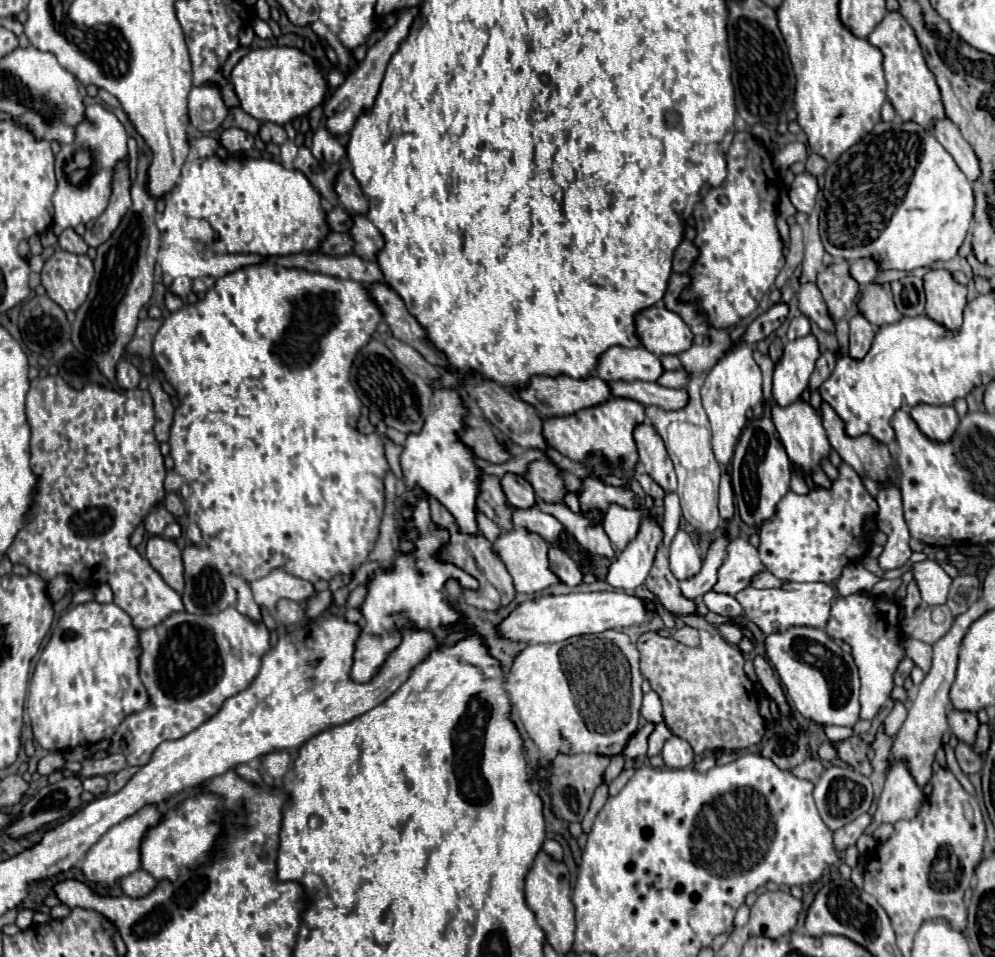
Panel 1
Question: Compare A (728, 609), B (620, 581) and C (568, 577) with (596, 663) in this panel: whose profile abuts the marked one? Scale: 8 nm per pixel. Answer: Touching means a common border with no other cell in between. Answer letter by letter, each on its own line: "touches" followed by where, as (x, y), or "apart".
A: apart
B: apart
C: apart

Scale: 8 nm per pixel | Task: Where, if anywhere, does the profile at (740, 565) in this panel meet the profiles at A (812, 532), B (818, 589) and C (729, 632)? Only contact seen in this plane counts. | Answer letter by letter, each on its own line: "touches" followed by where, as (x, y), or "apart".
A: touches (760, 559)
B: touches (741, 589)
C: apart

